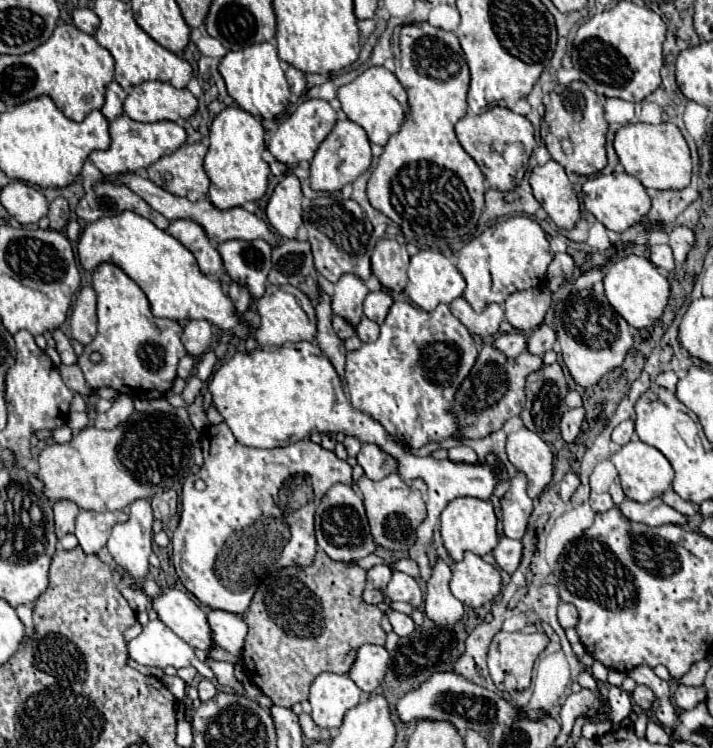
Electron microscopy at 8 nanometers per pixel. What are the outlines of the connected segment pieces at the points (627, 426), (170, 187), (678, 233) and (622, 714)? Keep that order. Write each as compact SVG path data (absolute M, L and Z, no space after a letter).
M626 420L626 422L618 424L612 432L612 440L616 444L628 444L632 440L640 440L635 431L635 423L632 420Z
M184 144L176 152L162 156L148 168L148 178L166 188L166 192L188 198L190 202L204 200L210 180L202 168L206 156L204 144Z
M674 226L670 230L670 242L668 242L668 246L674 252L676 264L682 266L686 262L686 256L690 252L690 248L694 246L694 234L692 234L692 230L686 228L686 226Z
M611 686L608 693L608 703L610 717L612 717L612 722L614 722L612 730L616 730L616 728L620 727L622 720L628 717L632 709L630 694L619 687Z

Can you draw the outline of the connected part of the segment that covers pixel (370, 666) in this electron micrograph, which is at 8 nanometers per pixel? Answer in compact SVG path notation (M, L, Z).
M364 644L358 648L358 654L356 654L356 658L348 670L348 678L362 692L370 694L380 686L382 676L386 672L386 664L388 664L386 648Z

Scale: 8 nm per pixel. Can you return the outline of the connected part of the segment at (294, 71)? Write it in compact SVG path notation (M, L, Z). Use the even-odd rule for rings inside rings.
M288 66L286 68L286 78L288 78L288 84L290 84L290 92L300 96L304 90L306 90L306 76L304 72L300 72L298 68L292 68Z

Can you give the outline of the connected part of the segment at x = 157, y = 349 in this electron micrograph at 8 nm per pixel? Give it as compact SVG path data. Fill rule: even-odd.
M100 264L94 270L92 286L98 294L98 334L78 356L78 366L82 368L86 382L92 388L110 386L130 398L152 400L164 396L176 378L180 356L186 354L180 340L182 326L174 320L158 320L140 286L114 264ZM92 352L102 354L100 364L90 362L88 356ZM122 386L128 390L122 390Z

